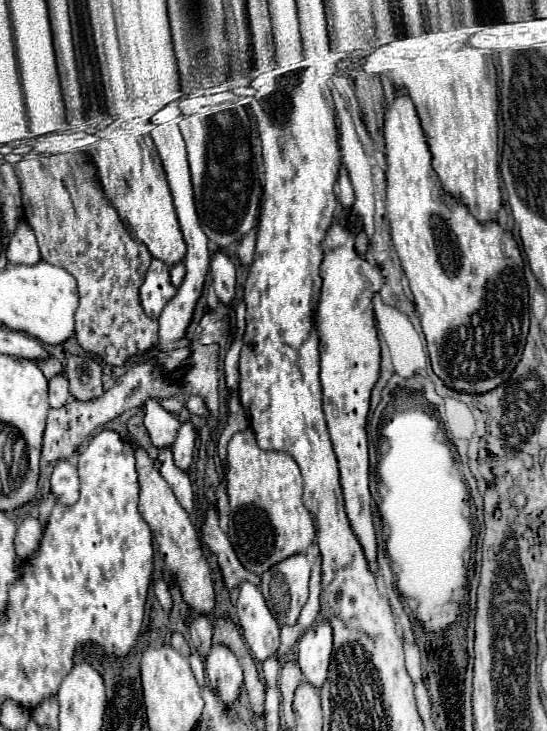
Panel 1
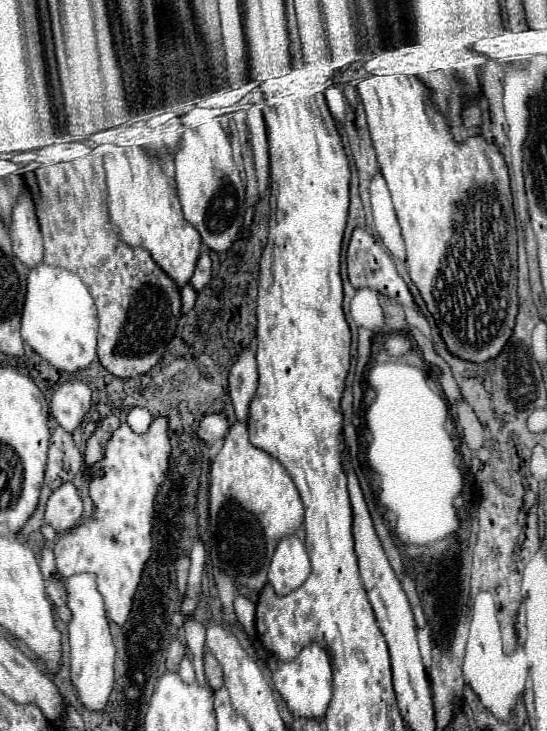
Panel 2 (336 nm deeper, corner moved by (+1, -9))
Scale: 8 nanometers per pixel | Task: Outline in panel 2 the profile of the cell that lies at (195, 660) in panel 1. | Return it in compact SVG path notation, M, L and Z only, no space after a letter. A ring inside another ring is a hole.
M186 655L178 667L178 675L182 677L184 683L196 683L196 677L194 677L194 667L192 667L192 659L190 655Z

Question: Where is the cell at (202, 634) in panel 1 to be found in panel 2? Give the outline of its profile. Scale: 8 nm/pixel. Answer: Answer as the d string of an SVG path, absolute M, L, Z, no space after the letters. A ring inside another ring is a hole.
M206 653L206 655L204 655L204 671L206 671L206 681L208 681L208 685L210 685L214 691L224 685L222 667L220 667L220 663L216 661L216 657L214 657L212 653Z

